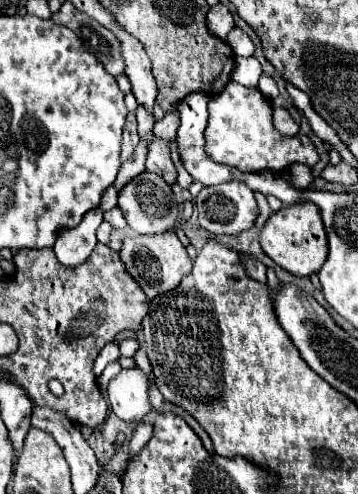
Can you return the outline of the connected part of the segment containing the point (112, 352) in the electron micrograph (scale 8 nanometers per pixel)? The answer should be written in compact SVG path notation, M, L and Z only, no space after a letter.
M108 343L108 345L100 351L100 355L98 355L98 359L96 359L94 375L98 377L98 375L104 371L104 367L110 365L110 363L114 363L116 359L120 359L120 349L118 349L116 343Z

